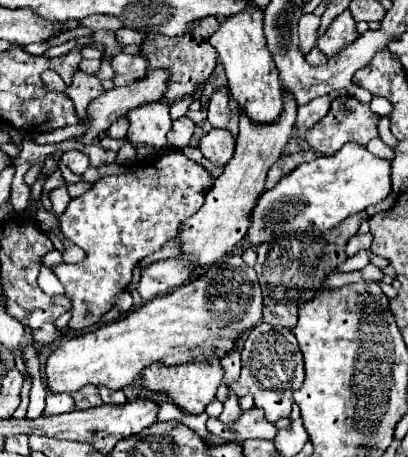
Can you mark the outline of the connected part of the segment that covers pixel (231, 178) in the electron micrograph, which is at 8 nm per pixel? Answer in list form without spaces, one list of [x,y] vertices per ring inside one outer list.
[[[285,93],[283,103],[285,107],[281,117],[271,125],[255,125],[245,115],[239,117],[235,157],[229,161],[227,169],[223,169],[223,175],[205,195],[205,205],[199,209],[199,213],[195,213],[183,223],[183,229],[179,231],[181,249],[185,255],[195,255],[199,259],[199,267],[195,267],[195,271],[201,271],[201,265],[219,263],[245,237],[251,225],[251,213],[257,205],[257,199],[265,191],[267,171],[279,159],[295,127],[297,105],[293,103],[293,97]]]

